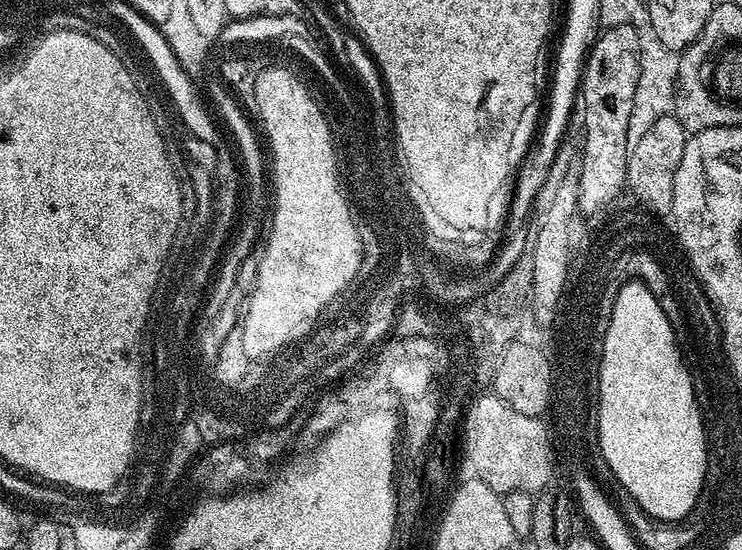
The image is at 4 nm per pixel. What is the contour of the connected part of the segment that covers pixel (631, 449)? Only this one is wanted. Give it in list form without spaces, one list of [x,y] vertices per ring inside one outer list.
[[[631,280],[623,283],[618,290],[617,300],[614,302],[612,316],[609,319],[609,329],[606,330],[604,347],[601,350],[600,358],[600,386],[602,394],[602,416],[599,418],[599,441],[601,454],[604,455],[610,470],[617,478],[621,489],[625,488],[629,492],[631,503],[637,504],[641,511],[648,518],[662,520],[658,522],[680,522],[685,519],[682,514],[683,508],[688,508],[690,494],[696,493],[698,487],[698,470],[700,469],[700,455],[707,450],[703,445],[706,422],[701,417],[701,412],[696,403],[695,386],[692,384],[692,375],[688,365],[685,363],[684,353],[681,352],[680,341],[667,320],[662,306],[657,298],[651,293],[644,283],[638,280]]]

